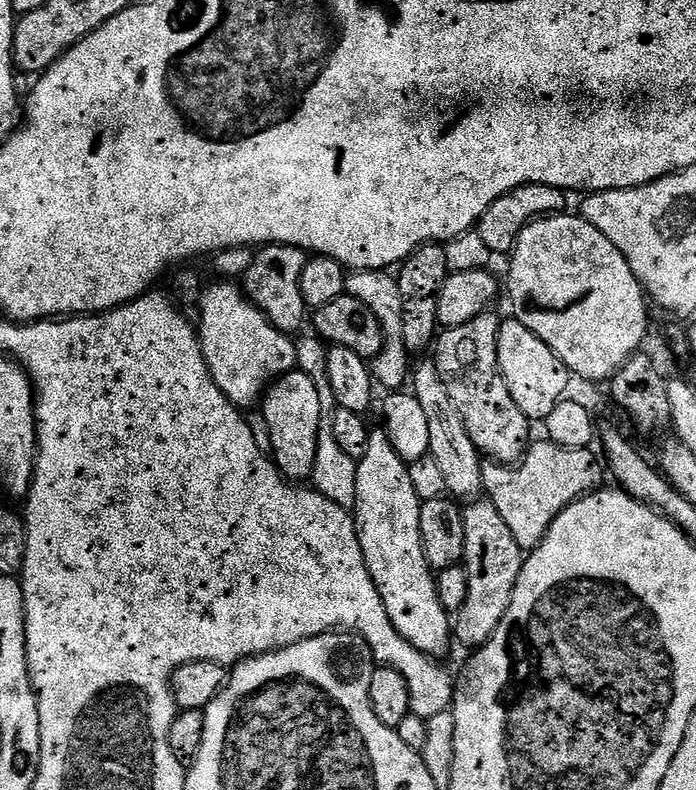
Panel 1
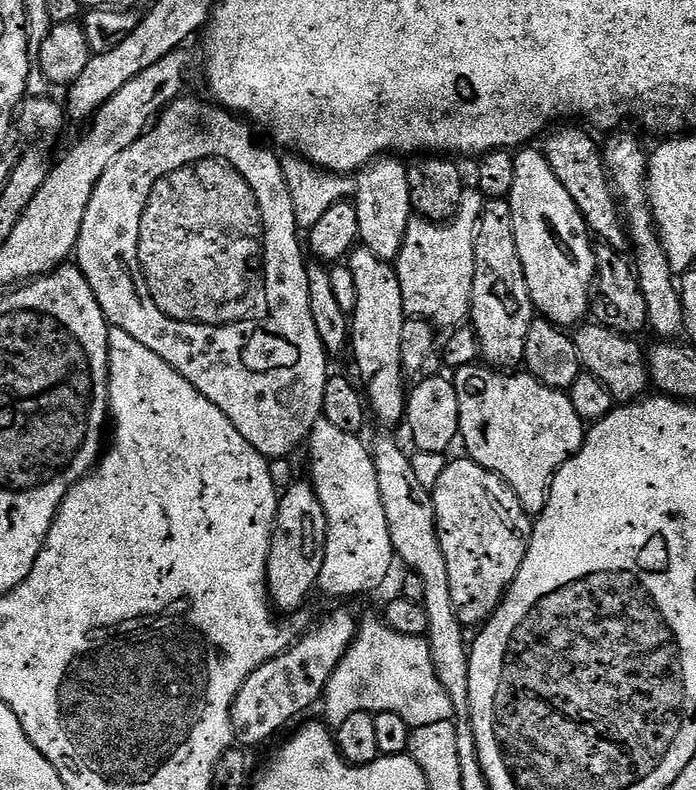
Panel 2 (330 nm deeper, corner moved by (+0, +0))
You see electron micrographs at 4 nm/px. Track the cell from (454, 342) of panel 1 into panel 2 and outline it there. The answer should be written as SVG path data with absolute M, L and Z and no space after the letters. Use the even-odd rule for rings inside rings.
M485 199L480 215L480 224L476 227L476 245L474 246L474 290L472 291L472 311L470 326L480 339L480 354L485 365L497 370L516 370L524 363L526 334L534 319L534 309L530 290L526 286L526 274L522 270L522 258L518 258L518 245L514 236L514 220L511 218L511 206L507 199Z

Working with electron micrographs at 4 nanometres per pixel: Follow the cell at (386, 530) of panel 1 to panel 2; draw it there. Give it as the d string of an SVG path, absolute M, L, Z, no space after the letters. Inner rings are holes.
M363 246L357 247L346 263L354 274L354 286L358 286L358 306L350 314L350 348L353 353L356 351L356 368L364 379L367 405L371 415L382 423L396 424L399 420L401 423L408 410L408 392L404 388L406 369L402 362L402 326L406 313L398 274L389 261Z

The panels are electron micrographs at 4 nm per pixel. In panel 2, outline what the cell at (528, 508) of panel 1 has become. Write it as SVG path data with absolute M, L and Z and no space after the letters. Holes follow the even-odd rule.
M479 363L455 369L454 383L458 394L459 439L462 444L464 440L467 459L501 476L514 490L522 510L533 518L540 516L542 510L546 510L550 486L558 470L584 444L586 435L586 421L574 410L574 402L570 402L567 391L546 386L524 370L505 374Z

